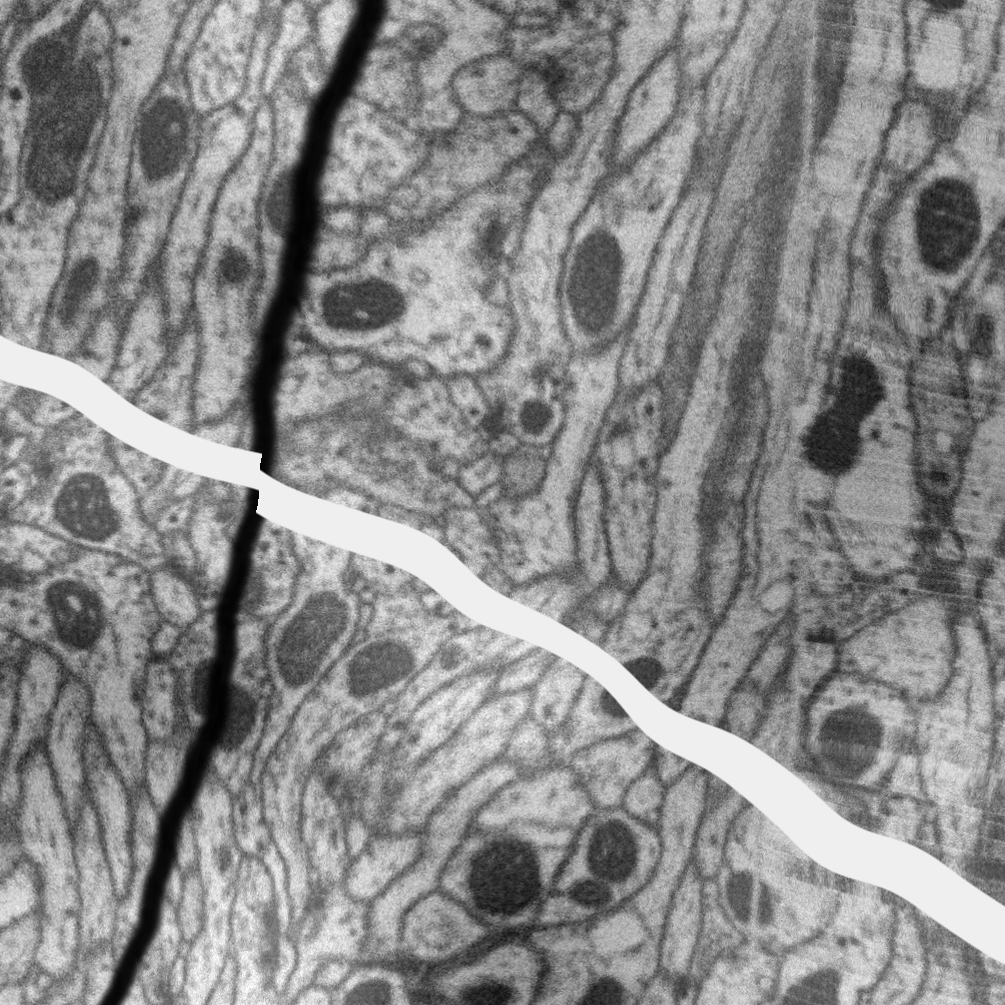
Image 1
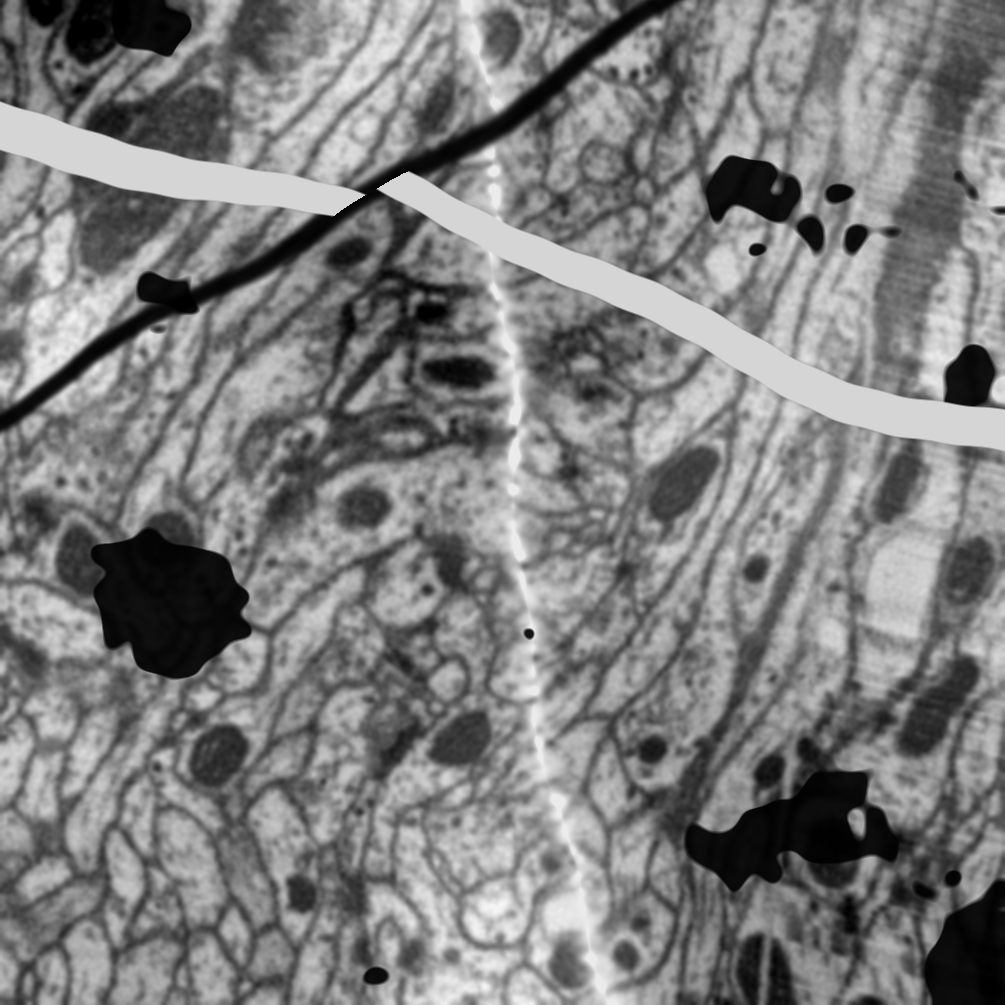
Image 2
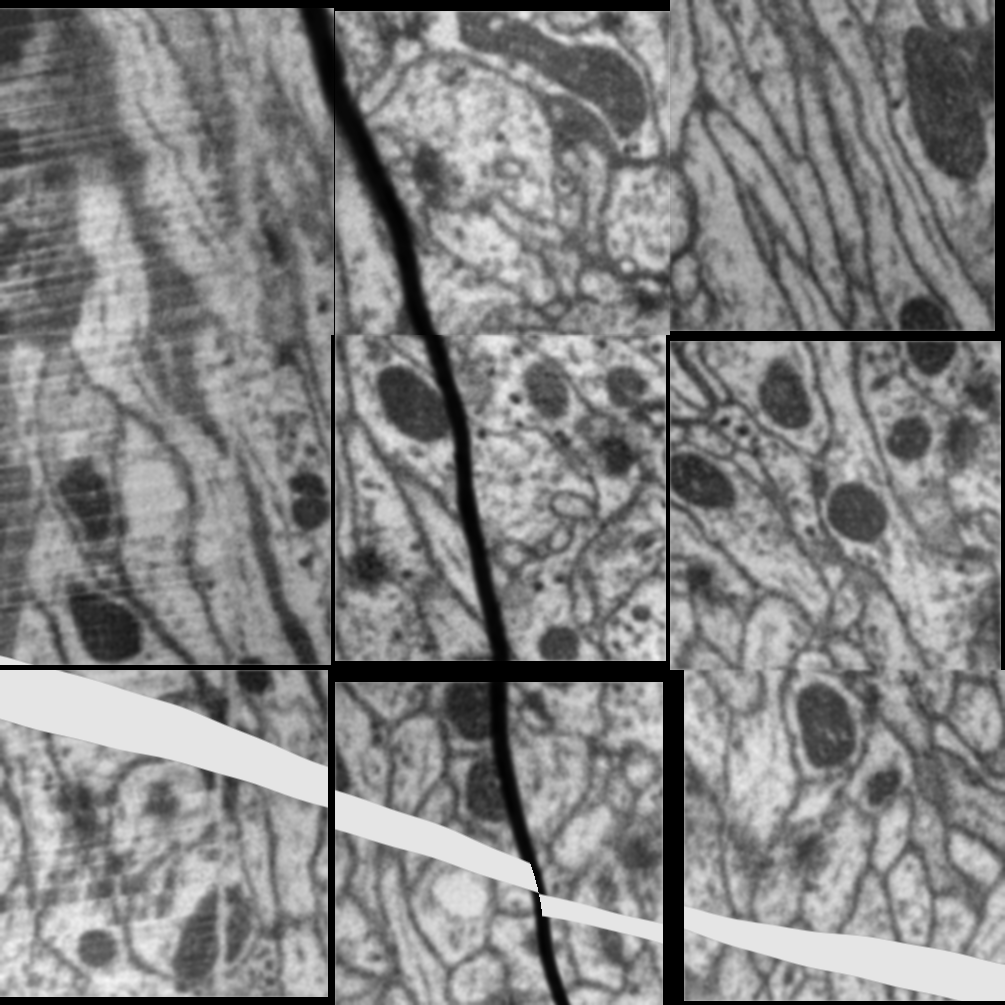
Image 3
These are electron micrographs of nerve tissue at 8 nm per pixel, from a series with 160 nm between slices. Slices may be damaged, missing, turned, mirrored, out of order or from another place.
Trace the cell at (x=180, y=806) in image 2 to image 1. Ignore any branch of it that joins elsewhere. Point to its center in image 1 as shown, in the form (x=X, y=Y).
(x=160, y=705)

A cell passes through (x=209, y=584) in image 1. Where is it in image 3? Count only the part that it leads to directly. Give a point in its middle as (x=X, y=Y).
(x=762, y=783)

